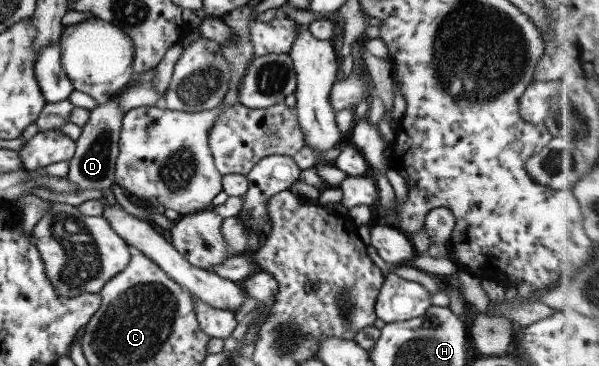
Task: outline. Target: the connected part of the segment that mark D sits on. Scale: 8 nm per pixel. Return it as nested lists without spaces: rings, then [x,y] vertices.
[[[122,92],[113,96],[108,103],[98,104],[90,112],[87,124],[82,128],[80,137],[75,141],[75,154],[70,159],[70,170],[66,177],[71,179],[79,189],[106,189],[115,183],[115,161],[119,154],[119,139],[122,129],[122,118],[127,111],[123,106],[120,106],[120,95]]]

